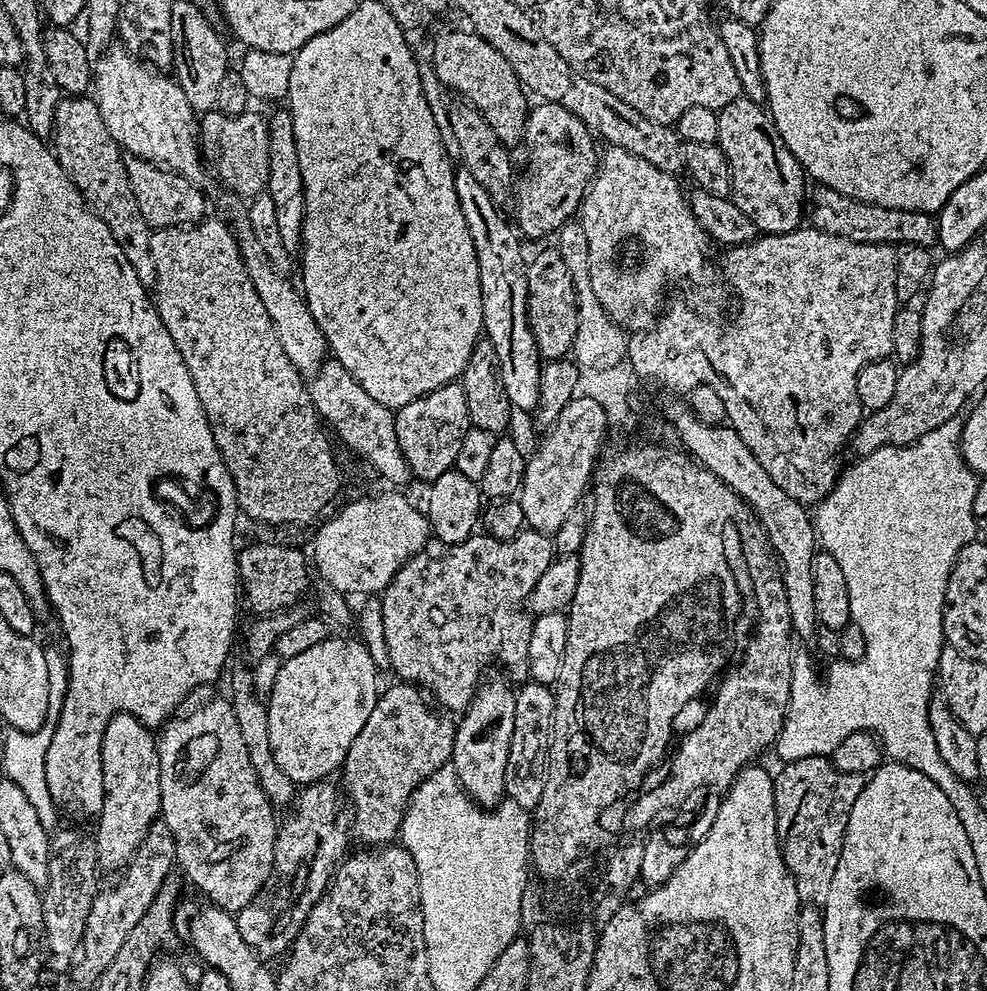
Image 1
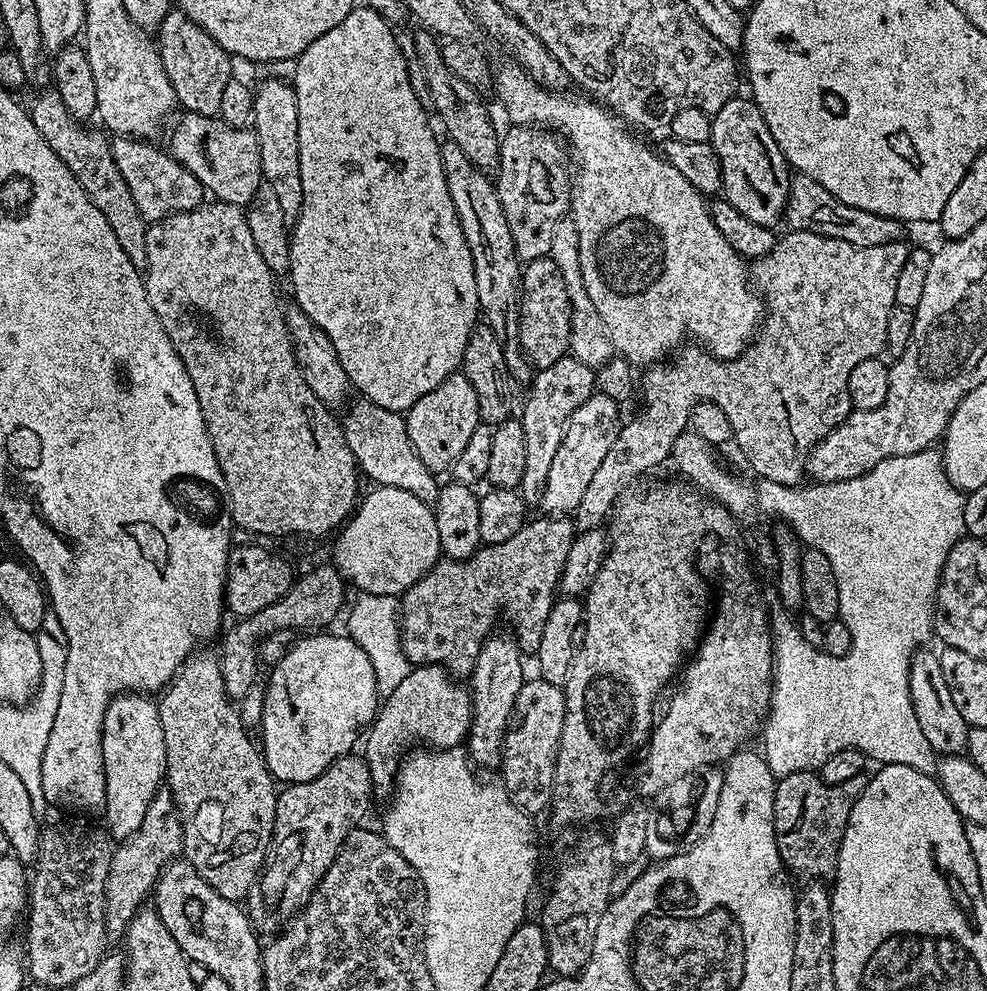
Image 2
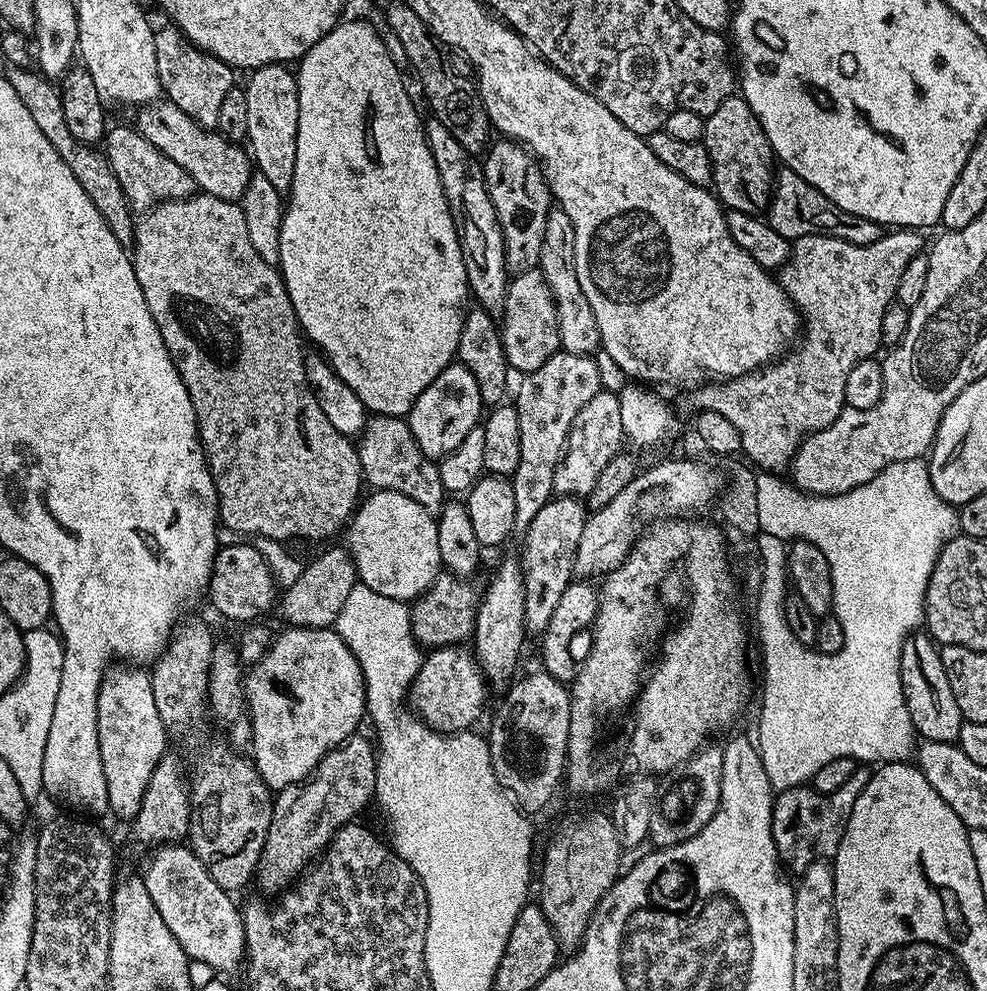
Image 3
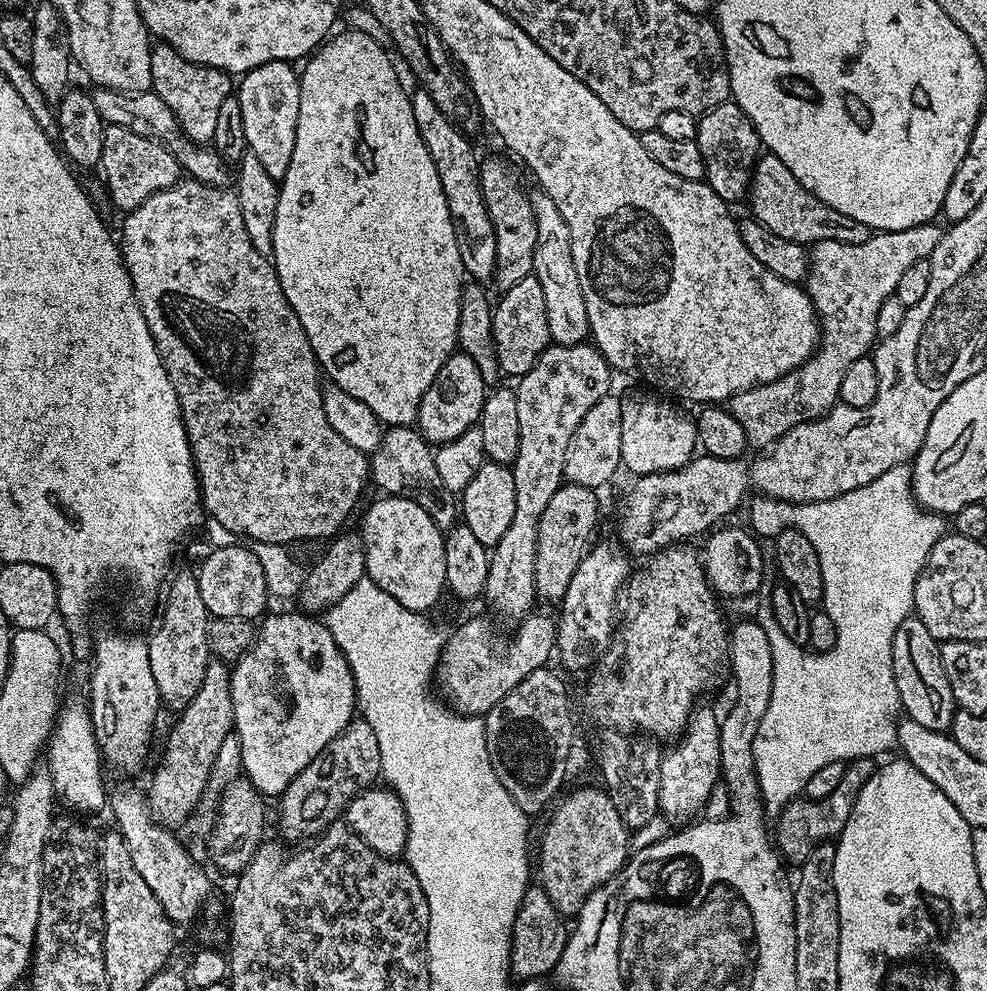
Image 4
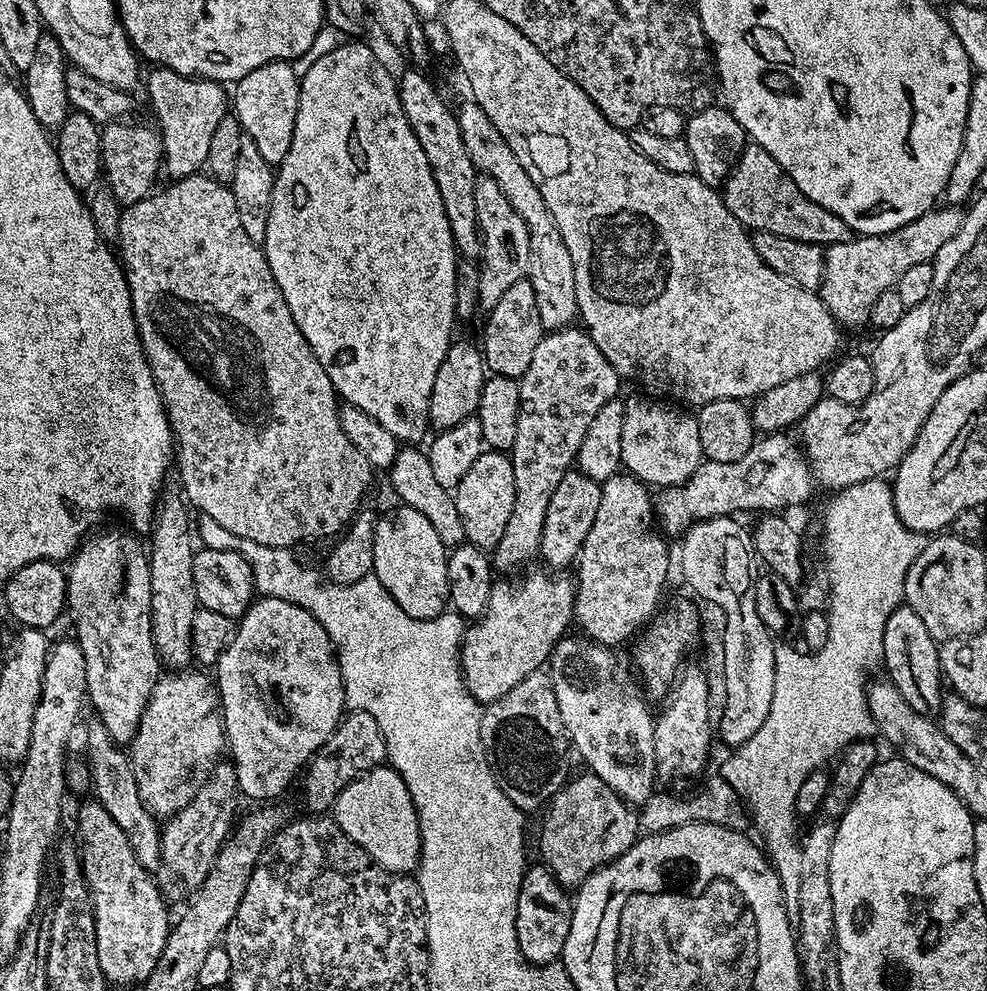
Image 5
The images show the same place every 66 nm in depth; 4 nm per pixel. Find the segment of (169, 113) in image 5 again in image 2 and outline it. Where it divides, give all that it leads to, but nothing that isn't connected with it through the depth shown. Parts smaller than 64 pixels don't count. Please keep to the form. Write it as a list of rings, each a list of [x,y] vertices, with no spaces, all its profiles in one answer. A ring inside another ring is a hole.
[[[178,6],[166,14],[158,29],[160,61],[174,88],[176,103],[185,112],[215,117],[221,105],[222,90],[233,79],[233,57],[222,50],[206,30],[202,30]]]

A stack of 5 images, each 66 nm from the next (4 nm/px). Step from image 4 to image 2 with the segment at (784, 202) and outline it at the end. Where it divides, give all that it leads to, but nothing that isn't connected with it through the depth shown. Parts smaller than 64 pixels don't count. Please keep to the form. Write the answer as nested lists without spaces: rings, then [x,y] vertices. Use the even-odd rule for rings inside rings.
[[[793,175],[788,191],[788,204],[784,208],[783,219],[793,232],[813,232],[826,238],[838,238],[850,242],[850,246],[886,246],[886,242],[904,240],[905,221],[895,220],[882,214],[870,214],[870,210],[858,210],[858,206],[846,206],[826,186],[818,186],[814,178]]]

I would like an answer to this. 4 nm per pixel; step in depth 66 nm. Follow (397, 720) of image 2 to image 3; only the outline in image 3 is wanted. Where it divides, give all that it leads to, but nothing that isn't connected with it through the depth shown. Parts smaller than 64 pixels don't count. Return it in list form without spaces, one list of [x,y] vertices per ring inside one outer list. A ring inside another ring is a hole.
[[[464,646],[431,649],[421,659],[420,669],[408,688],[407,703],[433,732],[463,732],[484,712],[490,685],[484,679],[475,655]]]

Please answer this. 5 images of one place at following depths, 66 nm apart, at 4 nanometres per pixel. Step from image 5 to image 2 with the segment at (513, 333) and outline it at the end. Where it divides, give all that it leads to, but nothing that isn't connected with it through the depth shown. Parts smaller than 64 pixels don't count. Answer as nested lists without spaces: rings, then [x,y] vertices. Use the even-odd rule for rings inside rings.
[[[548,256],[527,261],[520,282],[520,348],[533,369],[554,366],[569,355],[571,313],[566,282],[558,266]]]

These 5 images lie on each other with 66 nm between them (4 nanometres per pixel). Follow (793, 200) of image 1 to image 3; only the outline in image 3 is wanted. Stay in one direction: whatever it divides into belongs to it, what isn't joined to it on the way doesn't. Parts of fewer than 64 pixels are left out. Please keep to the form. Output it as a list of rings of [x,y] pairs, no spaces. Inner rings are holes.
[[[733,94],[705,119],[702,139],[712,159],[712,188],[725,209],[760,214],[772,199],[774,157],[772,147],[743,95]]]

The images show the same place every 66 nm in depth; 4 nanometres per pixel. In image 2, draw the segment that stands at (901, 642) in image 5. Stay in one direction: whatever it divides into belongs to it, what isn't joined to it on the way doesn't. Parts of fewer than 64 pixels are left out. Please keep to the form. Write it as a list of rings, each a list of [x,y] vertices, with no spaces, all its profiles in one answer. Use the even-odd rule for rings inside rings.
[[[917,650],[913,654],[910,666],[910,696],[918,726],[926,742],[930,742],[933,753],[941,757],[963,756],[968,751],[968,723],[962,714],[958,714],[958,706],[954,706],[954,697],[950,695],[950,686],[946,686],[946,674],[942,674],[939,655],[935,651],[924,651],[928,650]]]

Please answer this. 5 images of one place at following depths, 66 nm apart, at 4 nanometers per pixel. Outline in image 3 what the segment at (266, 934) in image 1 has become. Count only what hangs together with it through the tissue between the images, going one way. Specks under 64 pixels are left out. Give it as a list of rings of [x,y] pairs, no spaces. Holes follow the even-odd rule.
[[[353,734],[332,748],[316,763],[316,769],[297,784],[286,786],[275,793],[272,802],[272,817],[270,830],[266,834],[264,849],[260,855],[260,863],[254,873],[255,883],[260,883],[264,892],[283,893],[292,887],[294,881],[323,853],[331,844],[334,834],[344,824],[353,823],[356,816],[369,803],[373,803],[376,795],[376,757],[377,749],[373,741],[361,734]]]

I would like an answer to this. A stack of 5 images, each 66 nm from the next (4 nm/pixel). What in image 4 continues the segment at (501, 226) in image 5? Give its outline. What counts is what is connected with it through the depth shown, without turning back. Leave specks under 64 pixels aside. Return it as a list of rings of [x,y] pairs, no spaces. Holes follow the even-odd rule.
[[[480,160],[480,185],[482,198],[494,228],[496,239],[496,269],[491,283],[496,284],[497,293],[510,290],[510,286],[522,282],[522,278],[533,275],[534,246],[538,238],[538,226],[534,218],[531,199],[516,185],[516,180],[504,169],[500,160]]]

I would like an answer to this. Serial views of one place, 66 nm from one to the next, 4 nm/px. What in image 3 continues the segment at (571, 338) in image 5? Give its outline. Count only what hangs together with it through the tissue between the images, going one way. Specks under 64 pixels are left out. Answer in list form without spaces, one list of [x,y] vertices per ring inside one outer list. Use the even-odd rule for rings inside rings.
[[[566,351],[554,353],[546,363],[538,366],[538,370],[527,373],[516,392],[514,403],[518,410],[518,435],[522,437],[522,455],[518,461],[518,470],[514,470],[511,482],[514,486],[514,510],[516,511],[516,528],[523,530],[534,522],[534,514],[546,506],[546,502],[553,499],[554,474],[560,465],[560,458],[564,454],[564,445],[568,442],[568,432],[572,428],[574,418],[602,390],[600,384],[600,368],[595,364],[592,356],[570,354]],[[519,559],[504,560],[497,566],[488,589],[485,592],[483,589],[476,612],[474,655],[489,685],[496,686],[504,683],[507,685],[517,675],[516,663],[520,660],[520,651],[524,648],[524,636],[526,637],[525,614],[524,569],[521,561]]]

